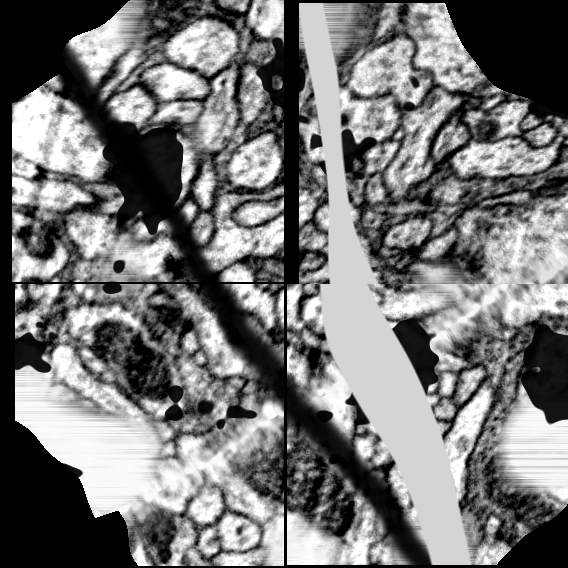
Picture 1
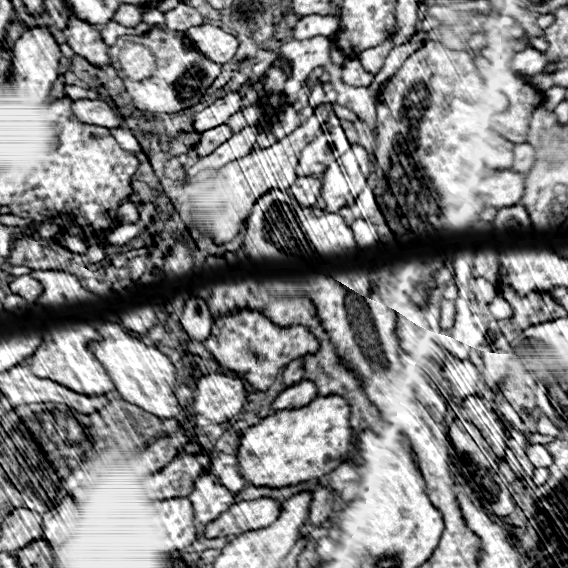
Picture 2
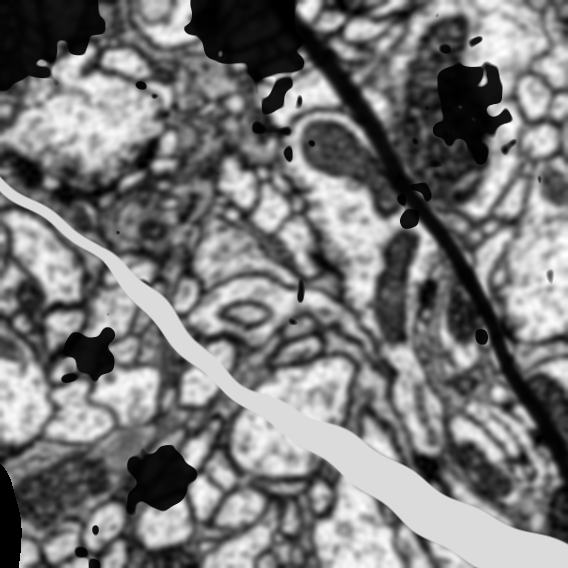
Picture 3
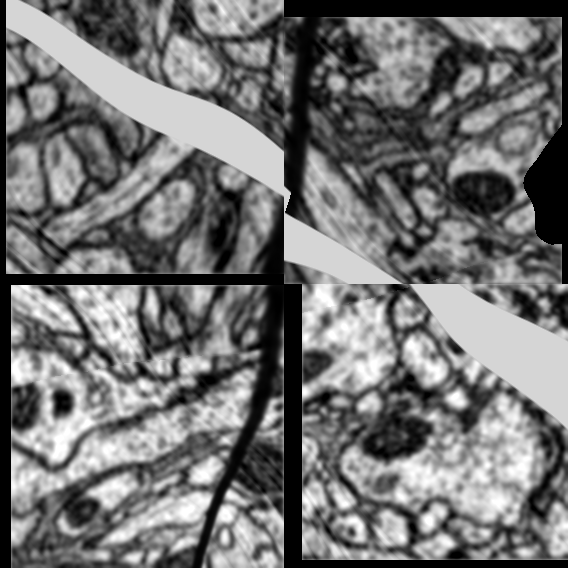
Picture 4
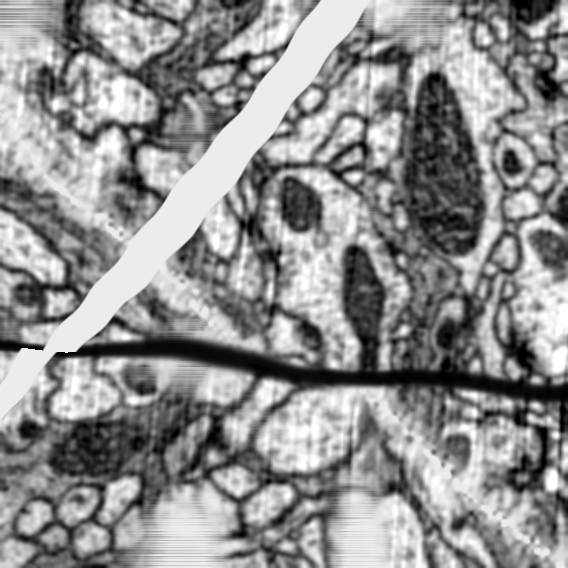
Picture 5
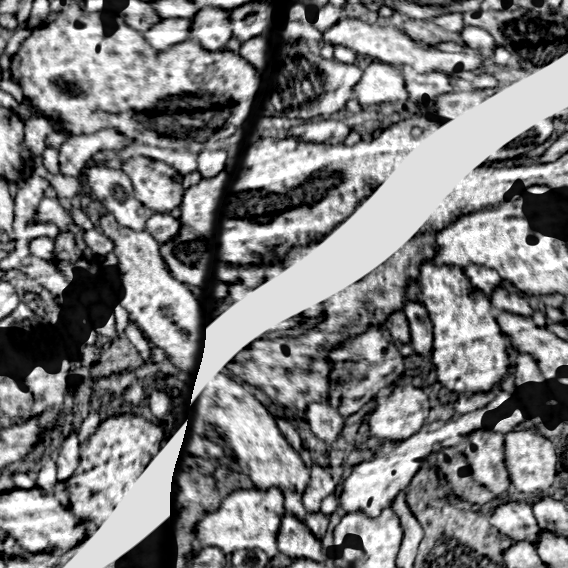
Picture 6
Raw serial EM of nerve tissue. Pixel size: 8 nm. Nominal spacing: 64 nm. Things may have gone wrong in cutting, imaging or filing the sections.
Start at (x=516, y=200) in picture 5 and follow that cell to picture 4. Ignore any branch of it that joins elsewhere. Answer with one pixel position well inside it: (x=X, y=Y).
(x=390, y=533)

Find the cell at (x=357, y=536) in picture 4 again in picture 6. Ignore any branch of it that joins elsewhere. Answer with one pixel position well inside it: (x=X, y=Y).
(x=249, y=20)

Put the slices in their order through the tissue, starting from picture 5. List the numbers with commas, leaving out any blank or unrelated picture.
5, 1, 3, 2, 6, 4

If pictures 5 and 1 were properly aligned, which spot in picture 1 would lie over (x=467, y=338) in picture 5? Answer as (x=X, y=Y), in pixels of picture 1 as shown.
(x=130, y=383)

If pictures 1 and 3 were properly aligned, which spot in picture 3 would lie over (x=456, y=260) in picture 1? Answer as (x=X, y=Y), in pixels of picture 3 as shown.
(x=147, y=168)

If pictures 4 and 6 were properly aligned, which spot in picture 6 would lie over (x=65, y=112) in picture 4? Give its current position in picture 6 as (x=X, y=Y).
(x=499, y=517)

